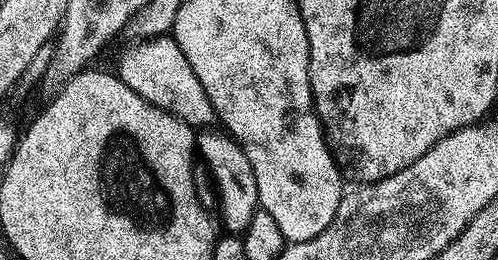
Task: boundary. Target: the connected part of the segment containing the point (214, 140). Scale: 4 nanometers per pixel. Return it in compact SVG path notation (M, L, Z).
M204 128L204 129L201 129L199 133L196 134L195 153L198 155L199 161L201 158L201 160L204 161L206 165L208 165L208 169L206 170L207 170L207 173L211 177L211 182L213 186L215 187L215 201L218 203L218 211L220 210L220 218L218 214L219 225L223 227L223 229L227 231L227 233L243 235L245 228L247 228L248 225L250 224L250 220L254 220L254 212L257 210L260 204L260 201L258 200L258 183L255 182L254 180L254 168L250 168L250 160L246 160L246 152L242 152L242 148L237 142L235 142L231 134L225 132L223 129Z

